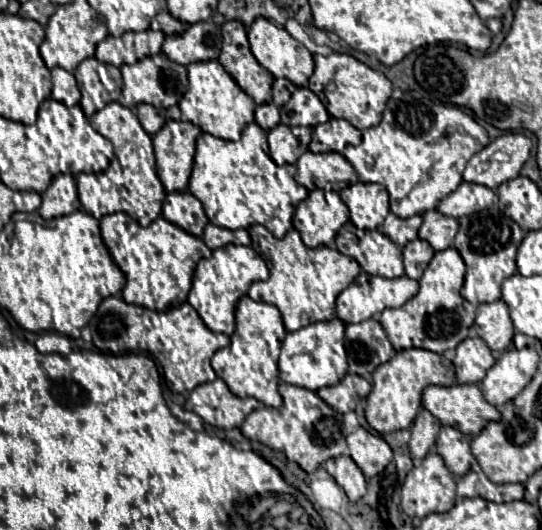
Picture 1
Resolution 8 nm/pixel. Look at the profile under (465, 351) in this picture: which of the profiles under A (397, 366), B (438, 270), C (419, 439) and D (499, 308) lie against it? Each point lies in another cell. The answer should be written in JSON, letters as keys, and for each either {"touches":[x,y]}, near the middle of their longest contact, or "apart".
{"A":{"touches":[454,371]},"B":{"touches":[461,341]},"C":"apart","D":{"touches":[484,342]}}

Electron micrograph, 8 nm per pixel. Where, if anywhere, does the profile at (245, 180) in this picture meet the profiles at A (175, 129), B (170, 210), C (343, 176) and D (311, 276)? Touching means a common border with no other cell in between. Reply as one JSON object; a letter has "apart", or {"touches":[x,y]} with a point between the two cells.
{"A":{"touches":[193,160]},"B":{"touches":[199,202]},"C":{"touches":[298,182]},"D":{"touches":[269,230]}}

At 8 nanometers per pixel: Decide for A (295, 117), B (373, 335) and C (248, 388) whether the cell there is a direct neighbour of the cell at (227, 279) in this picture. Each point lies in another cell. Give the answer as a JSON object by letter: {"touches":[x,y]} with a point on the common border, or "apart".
{"A":"apart","B":"apart","C":{"touches":[234,314]}}

